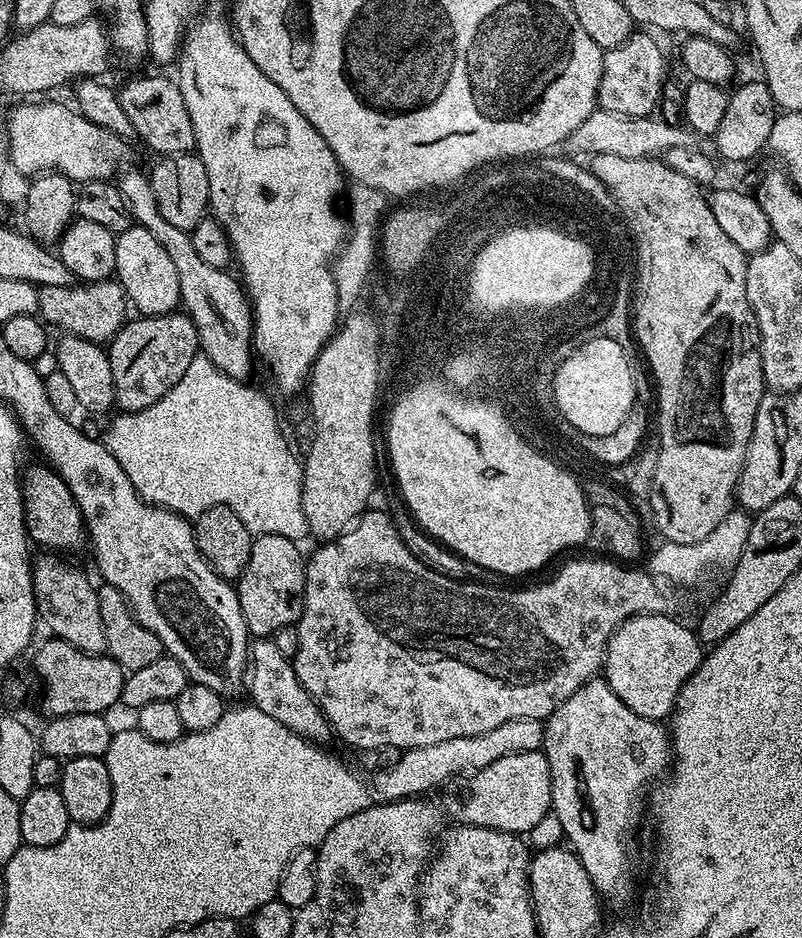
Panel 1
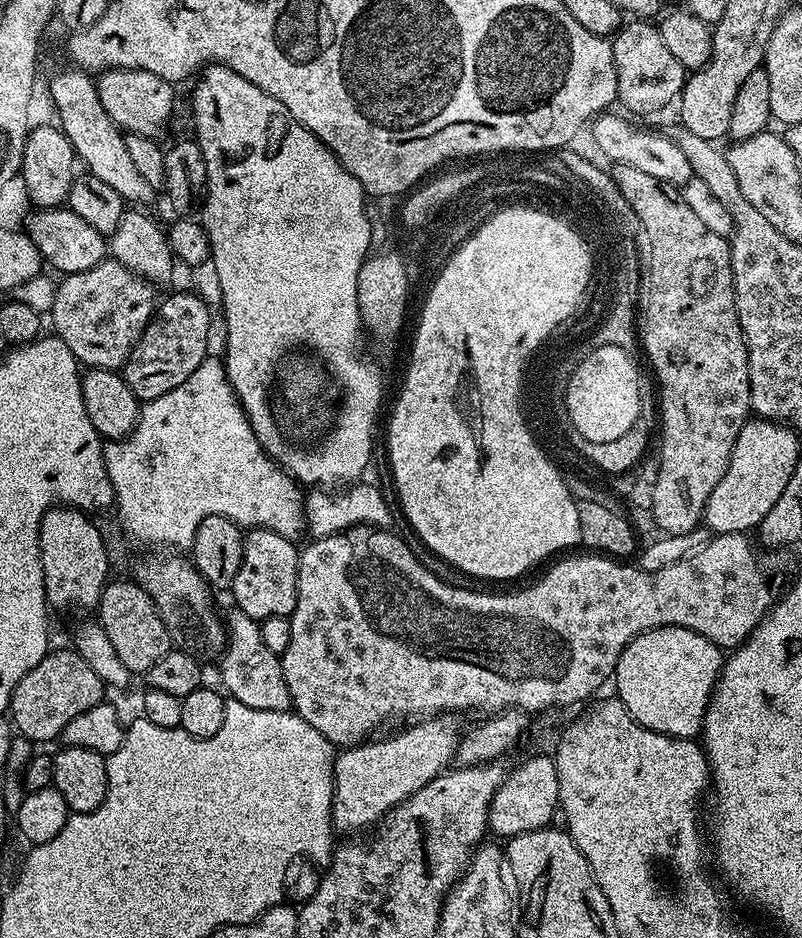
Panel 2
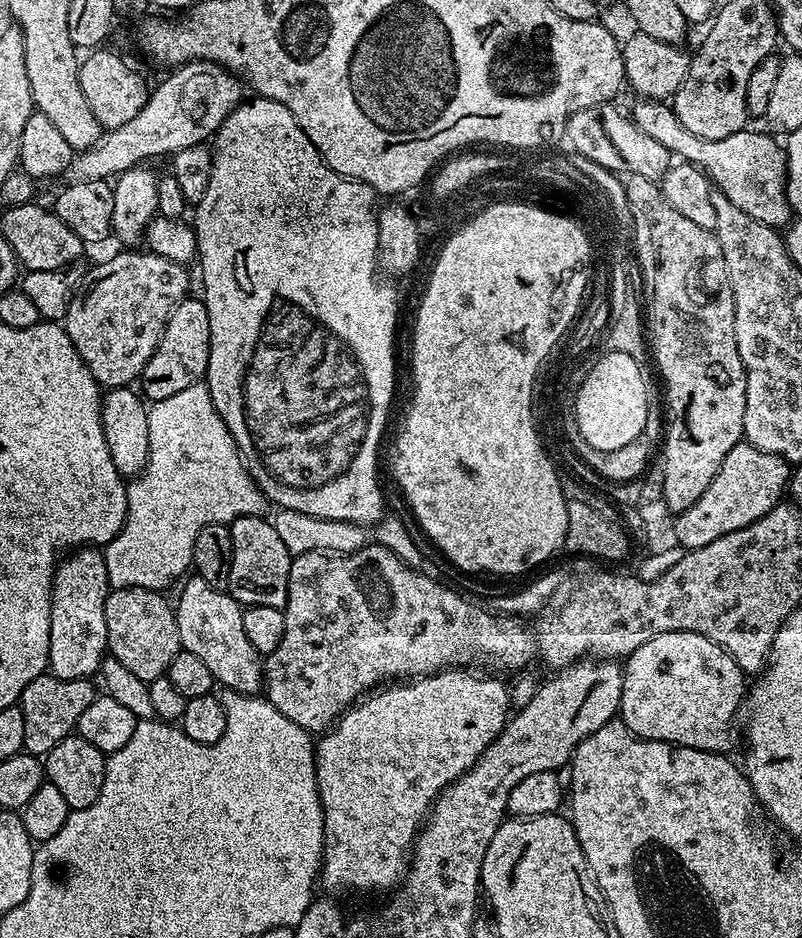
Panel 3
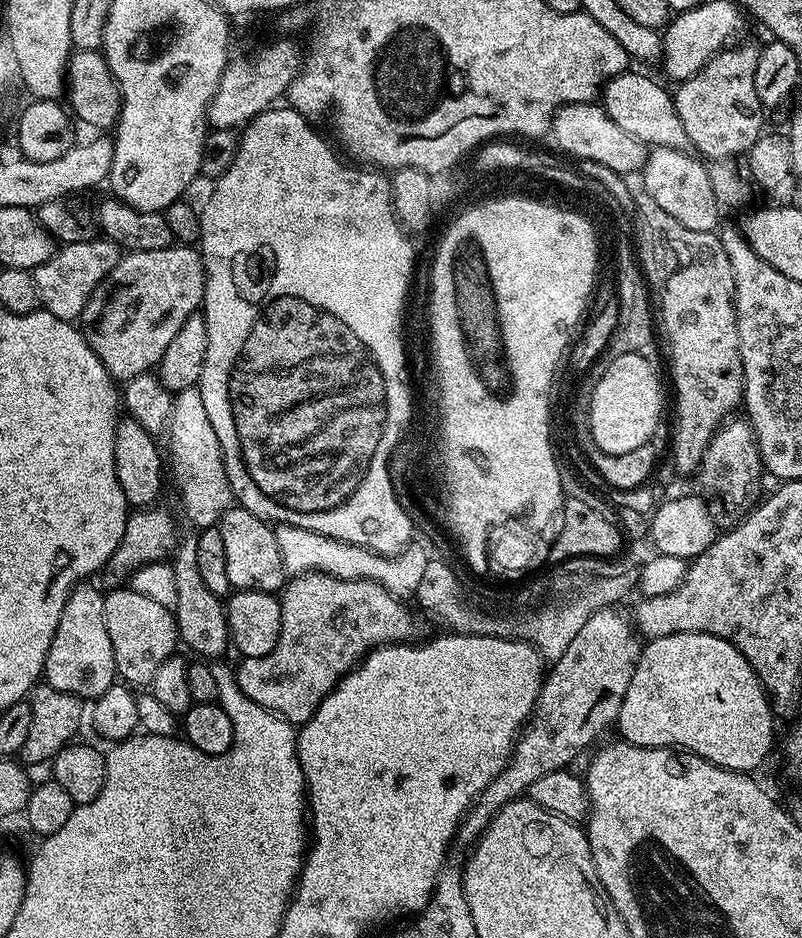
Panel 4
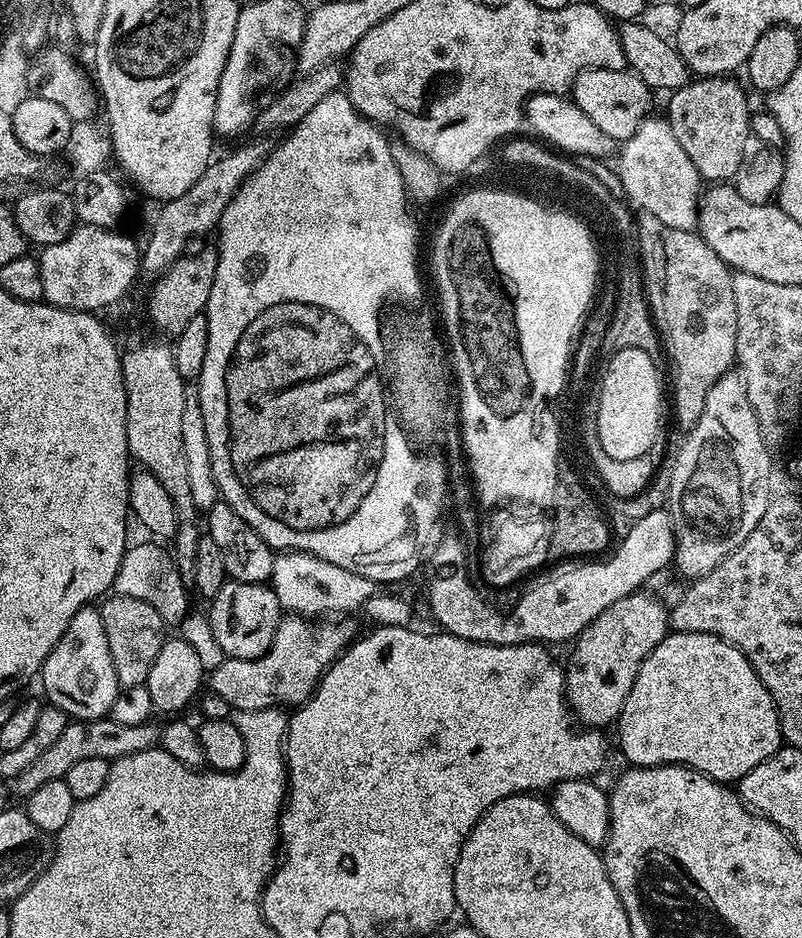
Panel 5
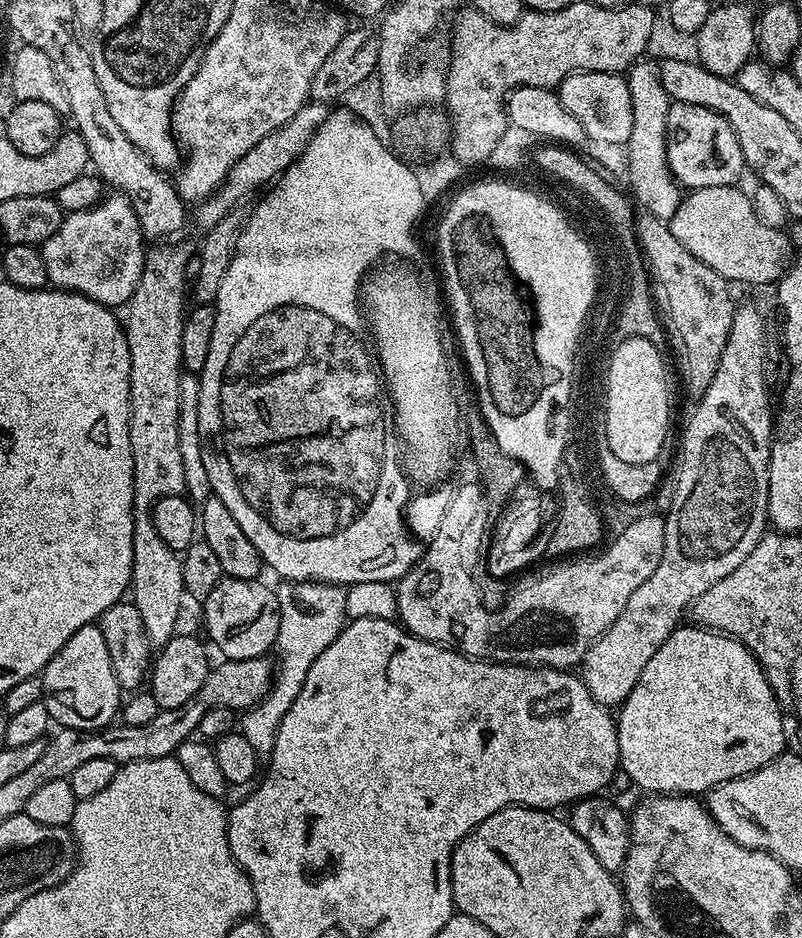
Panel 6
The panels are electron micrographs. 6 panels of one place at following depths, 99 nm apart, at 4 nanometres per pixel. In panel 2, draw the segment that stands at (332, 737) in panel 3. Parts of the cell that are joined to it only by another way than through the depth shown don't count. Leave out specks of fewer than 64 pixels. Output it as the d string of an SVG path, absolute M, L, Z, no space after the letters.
M452 714L430 716L393 731L396 733L385 740L372 738L343 749L336 758L335 807L332 809L335 827L356 834L359 828L379 825L392 808L445 771L451 765L448 763L457 759L462 739L456 720L459 719Z

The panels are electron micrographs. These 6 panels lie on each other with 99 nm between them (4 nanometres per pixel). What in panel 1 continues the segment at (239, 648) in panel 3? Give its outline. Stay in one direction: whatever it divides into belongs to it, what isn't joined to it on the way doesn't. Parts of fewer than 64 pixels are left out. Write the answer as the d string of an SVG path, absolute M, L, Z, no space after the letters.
M258 638L250 648L250 667L246 672L246 692L252 695L251 707L262 710L274 718L274 722L282 722L286 730L298 734L303 740L324 742L330 736L330 725L324 711L306 694L302 682L298 682L291 659L286 654L278 653L278 646L270 638Z

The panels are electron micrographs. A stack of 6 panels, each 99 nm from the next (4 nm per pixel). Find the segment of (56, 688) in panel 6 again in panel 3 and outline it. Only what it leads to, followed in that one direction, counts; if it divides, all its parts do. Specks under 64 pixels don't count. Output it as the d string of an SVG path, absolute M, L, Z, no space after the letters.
M81 546L55 565L52 574L52 605L48 637L48 668L51 675L67 680L95 677L108 652L106 638L106 598L108 575L103 551L96 546Z

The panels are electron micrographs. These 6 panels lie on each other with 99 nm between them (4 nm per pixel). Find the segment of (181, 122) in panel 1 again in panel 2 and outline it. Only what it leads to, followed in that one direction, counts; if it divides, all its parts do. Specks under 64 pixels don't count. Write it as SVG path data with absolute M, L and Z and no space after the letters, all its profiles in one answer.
M115 68L101 72L96 80L96 89L106 114L125 134L159 137L159 132L171 122L172 111L176 108L177 89L169 80L158 78L158 74L150 74L146 70Z

